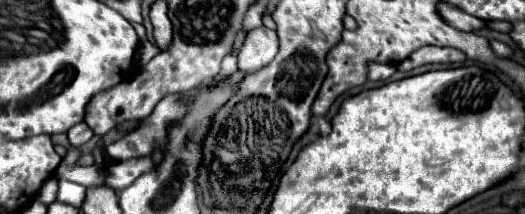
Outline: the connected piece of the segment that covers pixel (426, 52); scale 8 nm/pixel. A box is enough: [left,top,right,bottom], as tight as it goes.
[397,47,465,71]

